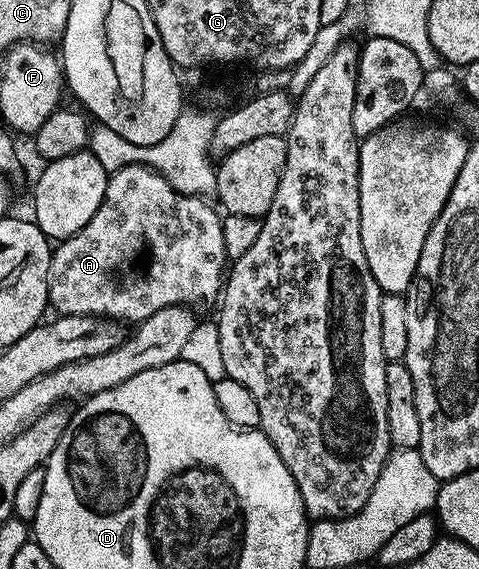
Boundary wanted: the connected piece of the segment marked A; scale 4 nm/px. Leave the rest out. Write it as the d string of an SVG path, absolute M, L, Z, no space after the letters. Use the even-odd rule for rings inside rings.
M129 164L121 168L119 172L109 173L104 198L100 202L96 214L92 214L90 221L75 236L61 241L53 249L50 258L50 281L48 282L49 307L53 311L55 308L55 313L64 316L107 316L123 322L137 322L156 314L156 310L164 310L164 306L172 306L173 304L195 306L194 304L202 304L205 300L217 301L224 287L224 273L227 271L228 261L224 250L222 216L219 209L213 203L211 204L201 196L189 196L183 192L177 192L160 173L144 164Z

